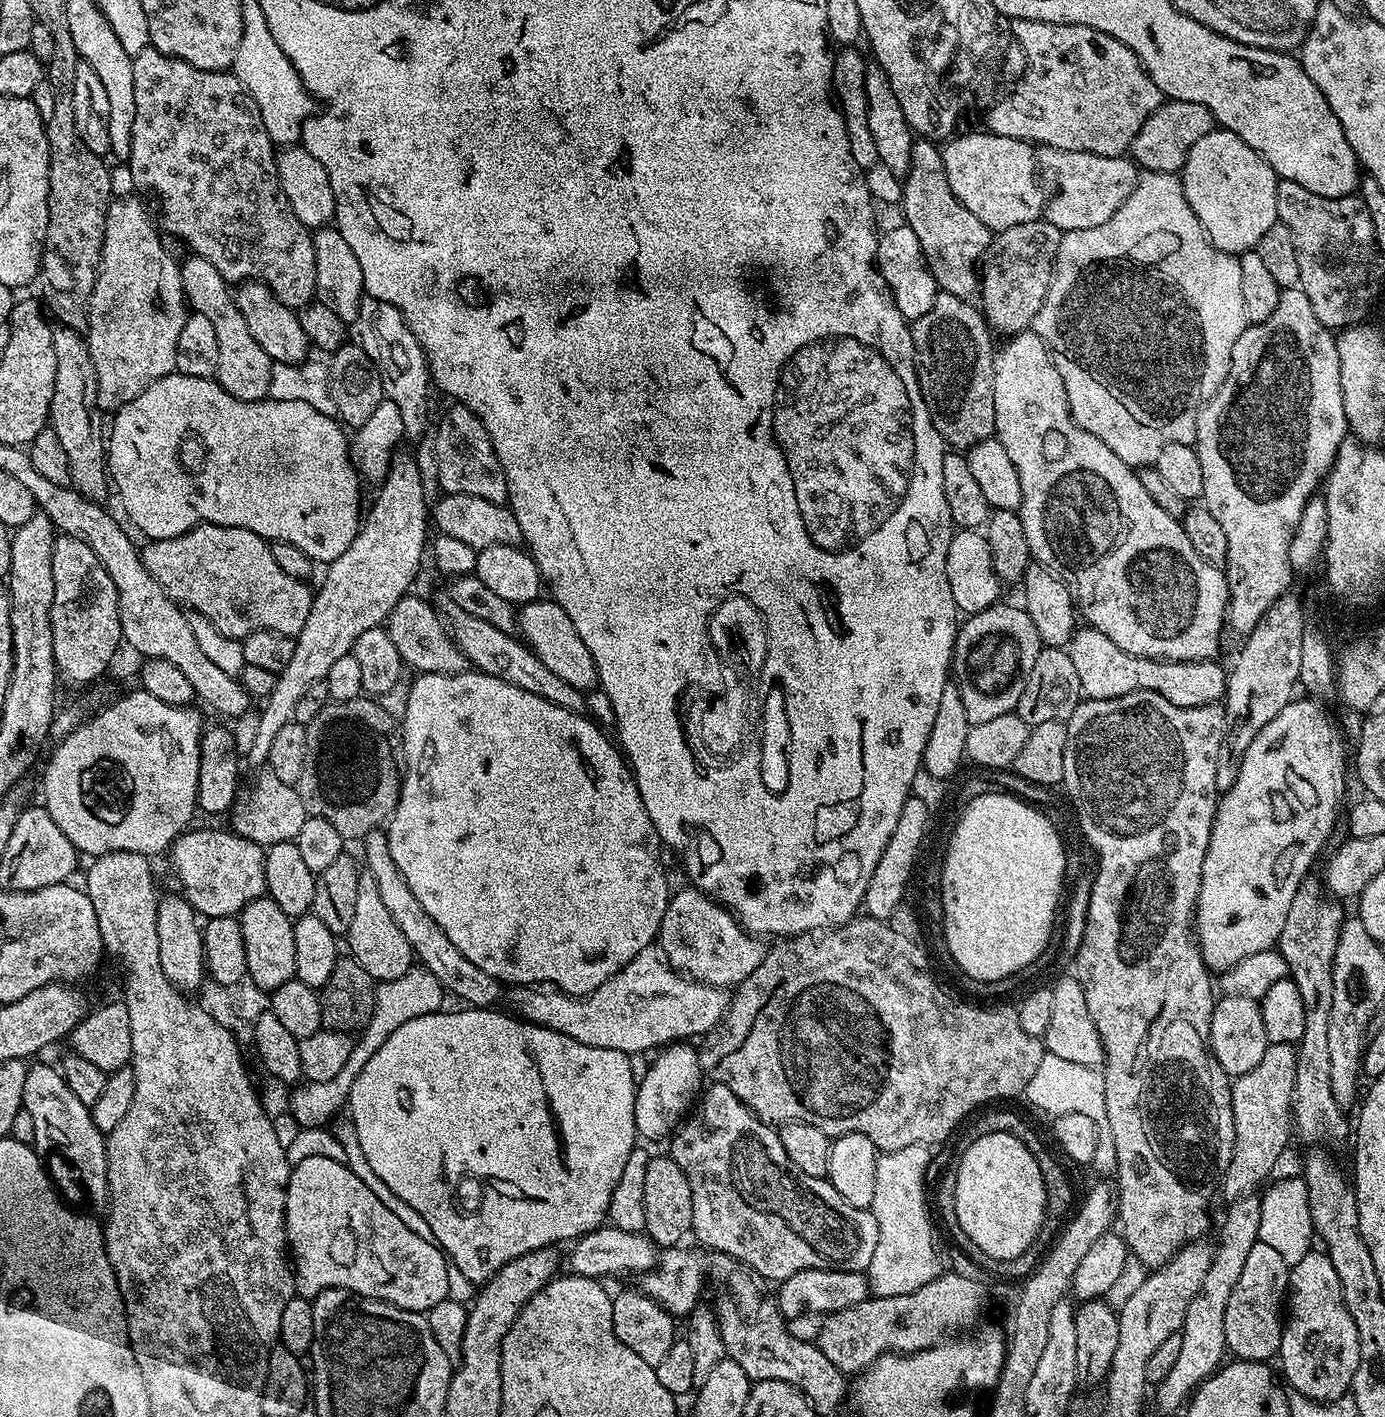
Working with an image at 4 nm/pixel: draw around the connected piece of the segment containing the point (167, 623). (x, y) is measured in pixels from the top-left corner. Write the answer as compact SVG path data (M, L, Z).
M31 466L26 470L25 476L20 476L19 482L24 483L26 490L30 490L30 494L34 494L39 511L44 512L50 518L57 533L77 536L84 540L94 550L98 560L102 562L106 574L110 574L110 578L118 590L118 618L122 626L122 640L125 645L129 644L134 651L141 652L141 657L150 660L165 660L170 662L170 666L182 670L182 674L186 674L186 678L190 678L190 686L195 699L201 700L204 704L209 704L218 715L235 718L249 711L250 697L248 691L241 686L237 677L222 674L220 667L215 662L210 662L210 658L206 658L206 654L202 654L202 649L198 647L198 642L194 638L194 630L190 630L190 622L185 609L168 597L166 590L154 578L154 574L150 574L150 570L146 570L144 557L138 544L136 548L135 542L124 533L123 526L104 509L104 506L101 506L95 500L86 499L82 493L71 486L57 486L54 482L49 482L47 478L42 478L42 474L38 474L38 470L34 470Z

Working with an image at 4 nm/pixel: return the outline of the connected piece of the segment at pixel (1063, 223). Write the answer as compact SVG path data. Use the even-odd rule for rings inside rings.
M1041 147L1036 152L1036 163L1052 175L1056 193L1051 193L1046 204L1046 219L1058 226L1061 233L1090 230L1102 226L1130 198L1138 179L1138 168L1124 156L1099 156L1078 150L1058 150Z

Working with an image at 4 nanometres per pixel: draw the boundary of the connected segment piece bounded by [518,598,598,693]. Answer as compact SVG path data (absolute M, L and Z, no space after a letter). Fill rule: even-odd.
M541 598L529 604L519 605L518 608L518 628L522 633L533 654L546 666L546 670L558 674L562 682L570 682L580 692L587 693L597 687L596 663L586 650L586 642L578 638L578 630L574 630L574 622L570 622L570 614L562 610L555 600L551 598Z

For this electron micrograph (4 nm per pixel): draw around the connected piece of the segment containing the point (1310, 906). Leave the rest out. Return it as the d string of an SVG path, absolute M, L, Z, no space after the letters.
M1306 878L1298 886L1298 894L1294 894L1294 902L1290 902L1290 914L1286 914L1286 926L1282 926L1282 934L1278 941L1278 951L1286 958L1288 975L1298 986L1298 994L1302 994L1302 1006L1306 1010L1306 1027L1302 1030L1302 1038L1296 1051L1295 1090L1293 1092L1293 1123L1297 1137L1308 1142L1310 1146L1328 1146L1336 1144L1350 1134L1350 1124L1343 1116L1344 1110L1334 1100L1330 1087L1330 1006L1334 1006L1334 950L1338 950L1338 934L1346 919L1346 911L1339 899L1333 898L1326 891L1319 879Z

